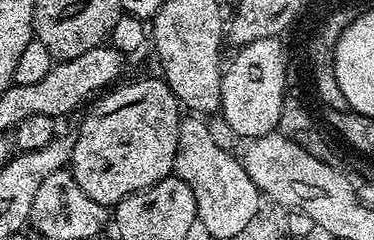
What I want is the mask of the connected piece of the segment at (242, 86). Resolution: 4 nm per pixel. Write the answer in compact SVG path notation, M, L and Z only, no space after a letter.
M277 37L256 39L241 46L234 58L229 58L222 74L222 108L220 117L238 137L253 139L275 132L282 114L286 93L286 49Z

